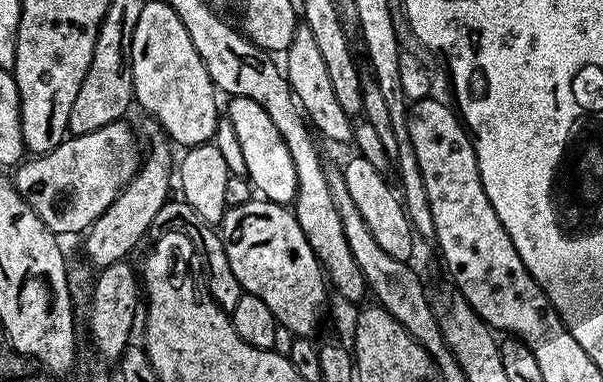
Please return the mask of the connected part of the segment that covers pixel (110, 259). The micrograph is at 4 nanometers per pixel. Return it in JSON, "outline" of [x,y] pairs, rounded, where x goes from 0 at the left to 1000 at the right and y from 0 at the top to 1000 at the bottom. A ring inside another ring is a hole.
{"outline":[[[275,377],[250,382],[249,401],[244,408],[240,401],[229,453],[216,469],[211,492],[189,521],[186,539],[179,539],[179,550],[172,550],[172,560],[166,560],[166,571],[159,571],[143,599],[139,626],[143,626],[144,675],[141,678],[158,704],[167,707],[177,702],[181,691],[209,681],[214,660],[240,623],[242,605],[255,586],[255,573],[267,560],[269,542],[275,534],[275,510],[282,503],[282,461],[285,471],[284,380]]]}

